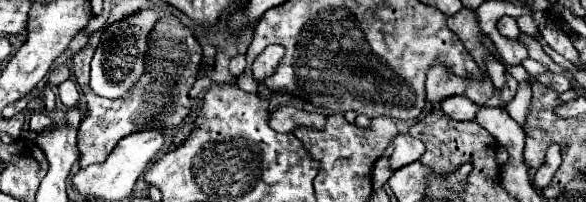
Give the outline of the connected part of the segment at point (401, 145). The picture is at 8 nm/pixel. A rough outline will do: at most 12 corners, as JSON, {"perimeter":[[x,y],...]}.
{"perimeter":[[411,135],[391,139],[391,171],[417,161],[425,145]]}

